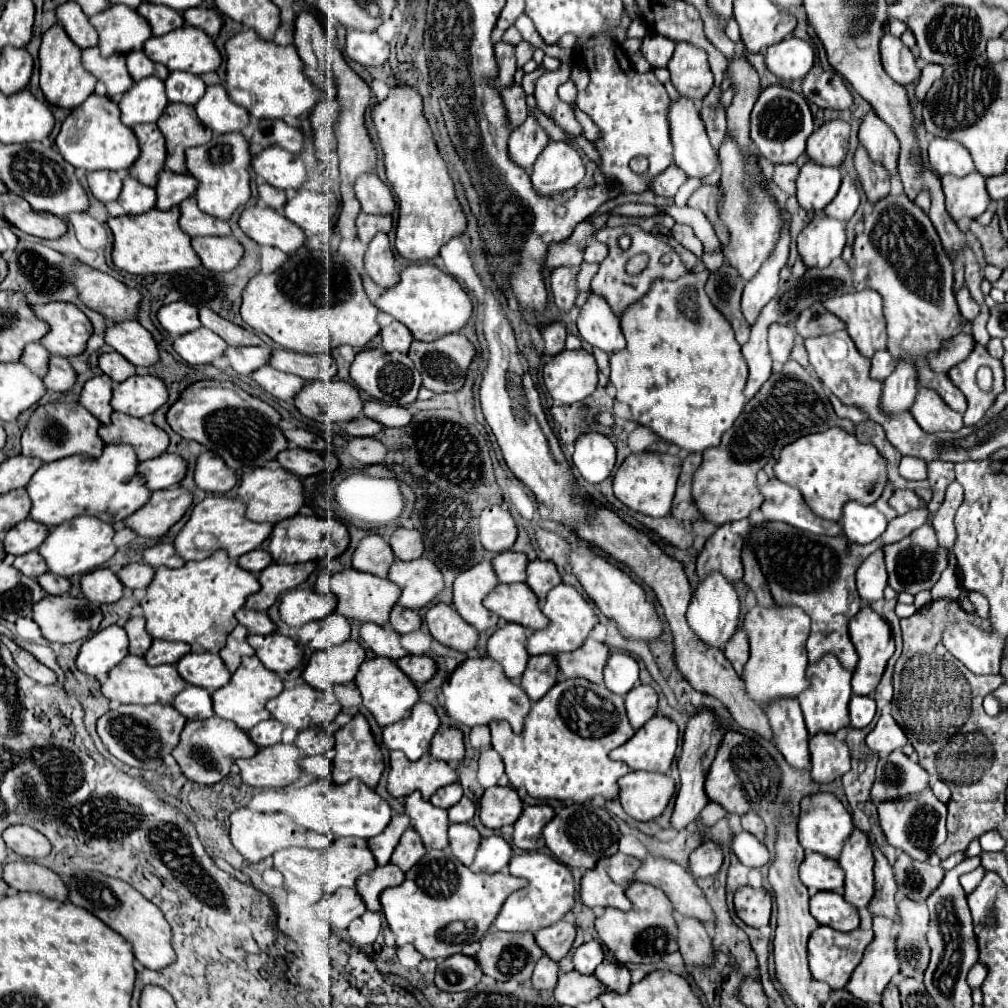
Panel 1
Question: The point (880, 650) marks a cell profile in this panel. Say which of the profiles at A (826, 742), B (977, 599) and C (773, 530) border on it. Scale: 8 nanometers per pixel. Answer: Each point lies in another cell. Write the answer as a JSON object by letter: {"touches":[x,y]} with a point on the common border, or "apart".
{"A":"apart","B":"apart","C":{"touches":[851,639]}}

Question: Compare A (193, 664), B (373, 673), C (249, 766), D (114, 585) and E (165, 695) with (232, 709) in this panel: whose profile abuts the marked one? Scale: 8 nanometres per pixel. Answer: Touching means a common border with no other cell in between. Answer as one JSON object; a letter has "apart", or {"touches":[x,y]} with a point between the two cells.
{"A":{"touches":[222,686]},"B":"apart","C":"apart","D":"apart","E":"apart"}

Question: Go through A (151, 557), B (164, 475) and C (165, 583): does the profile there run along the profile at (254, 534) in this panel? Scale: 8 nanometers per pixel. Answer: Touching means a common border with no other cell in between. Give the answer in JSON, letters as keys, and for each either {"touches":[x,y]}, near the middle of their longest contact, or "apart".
{"A":{"touches":[178,554]},"B":"apart","C":{"touches":[228,554]}}

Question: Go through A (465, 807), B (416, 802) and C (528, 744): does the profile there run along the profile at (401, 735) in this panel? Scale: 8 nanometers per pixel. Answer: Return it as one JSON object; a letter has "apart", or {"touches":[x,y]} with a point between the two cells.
{"A":"apart","B":"apart","C":"apart"}

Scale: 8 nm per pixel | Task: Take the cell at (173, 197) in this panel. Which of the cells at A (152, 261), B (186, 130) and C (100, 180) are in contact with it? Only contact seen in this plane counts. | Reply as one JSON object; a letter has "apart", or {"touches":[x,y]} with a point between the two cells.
{"A":{"touches":[165,210]},"B":{"touches":[175,171]},"C":"apart"}

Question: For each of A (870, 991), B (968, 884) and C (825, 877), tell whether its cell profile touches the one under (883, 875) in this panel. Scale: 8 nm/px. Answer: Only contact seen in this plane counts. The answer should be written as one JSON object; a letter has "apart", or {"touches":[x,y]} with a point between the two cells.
{"A":{"touches":[886,916]},"B":"apart","C":"apart"}

